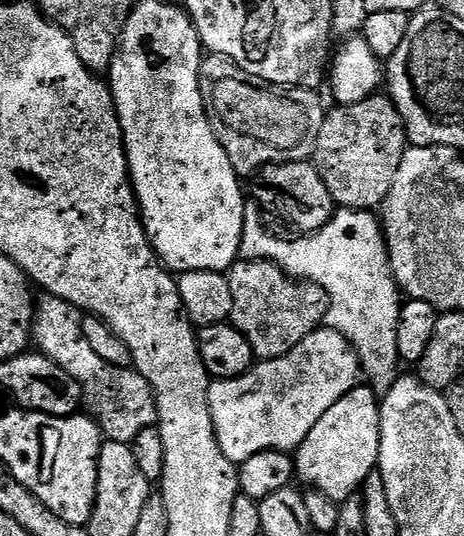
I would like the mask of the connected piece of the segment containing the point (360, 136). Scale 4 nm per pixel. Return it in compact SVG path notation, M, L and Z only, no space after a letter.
M375 93L361 103L335 106L327 112L312 162L337 208L373 212L383 206L390 193L407 148L404 121L398 115L396 105L385 94Z

